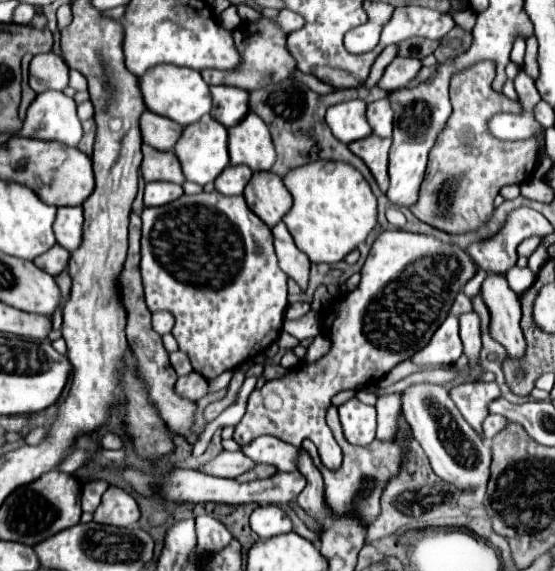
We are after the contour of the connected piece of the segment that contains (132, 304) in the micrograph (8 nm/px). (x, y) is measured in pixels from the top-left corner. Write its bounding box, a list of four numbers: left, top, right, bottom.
[120,215,198,445]

